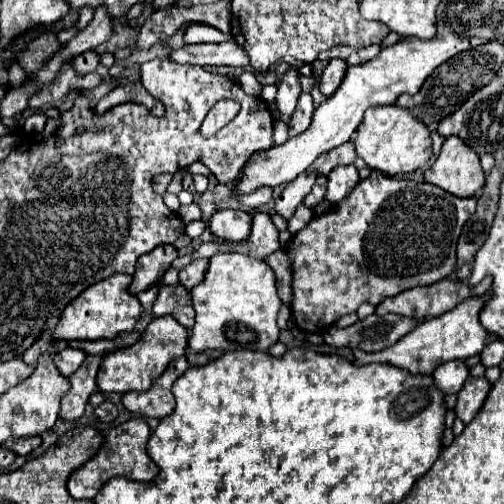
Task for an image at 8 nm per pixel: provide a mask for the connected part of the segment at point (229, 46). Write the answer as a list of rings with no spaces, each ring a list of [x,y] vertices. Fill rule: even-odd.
[[[233,40],[223,44],[187,44],[175,50],[171,58],[179,64],[197,66],[249,66],[249,56]]]

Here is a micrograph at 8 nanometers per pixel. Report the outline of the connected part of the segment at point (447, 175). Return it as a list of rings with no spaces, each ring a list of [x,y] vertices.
[[[449,136],[443,142],[443,148],[441,148],[437,160],[433,162],[433,166],[429,166],[425,170],[425,182],[431,182],[457,198],[473,198],[483,188],[485,174],[481,170],[479,156],[469,146],[465,146],[463,140],[459,140],[457,136]]]

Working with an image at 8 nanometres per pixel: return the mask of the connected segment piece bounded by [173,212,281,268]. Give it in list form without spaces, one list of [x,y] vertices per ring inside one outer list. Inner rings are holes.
[[[257,212],[257,214],[253,214],[253,228],[251,228],[251,234],[247,240],[241,240],[241,242],[221,242],[221,240],[203,242],[199,246],[199,250],[195,250],[193,254],[179,256],[173,262],[173,266],[183,268],[193,258],[211,258],[217,252],[239,252],[239,254],[245,254],[251,258],[265,258],[267,254],[281,250],[281,242],[277,236],[279,236],[279,232],[273,226],[269,214]]]

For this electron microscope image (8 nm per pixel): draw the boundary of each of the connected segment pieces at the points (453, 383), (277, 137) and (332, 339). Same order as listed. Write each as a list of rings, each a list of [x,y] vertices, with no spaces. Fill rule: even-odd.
[[[451,360],[447,364],[441,364],[439,368],[435,368],[433,372],[433,378],[435,378],[435,384],[445,392],[445,394],[457,394],[465,380],[469,376],[469,368],[465,366],[465,362],[461,360]]]
[[[277,121],[274,125],[273,140],[275,145],[281,145],[289,139],[288,124]]]
[[[371,314],[363,320],[357,320],[349,328],[329,328],[325,342],[331,346],[347,346],[353,350],[357,348],[363,352],[381,352],[397,344],[397,340],[401,340],[401,336],[407,336],[407,332],[411,332],[417,324],[419,320],[405,320],[405,316],[397,314]]]

